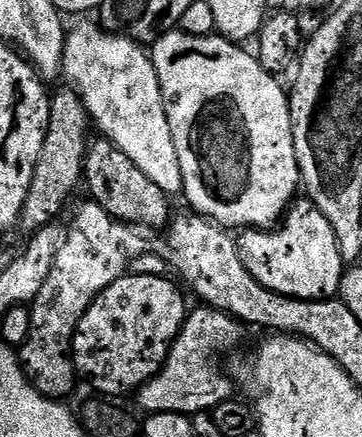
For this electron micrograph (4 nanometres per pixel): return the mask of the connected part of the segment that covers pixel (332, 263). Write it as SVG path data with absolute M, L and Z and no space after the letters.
M309 199L296 200L281 224L270 231L240 232L237 244L245 271L269 291L306 301L325 301L339 292L345 262L337 247L337 235L329 219Z

